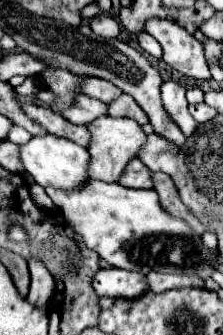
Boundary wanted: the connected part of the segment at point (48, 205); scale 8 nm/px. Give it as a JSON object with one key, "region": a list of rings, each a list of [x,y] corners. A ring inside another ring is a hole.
{"region":[[[37,183],[29,187],[29,193],[31,193],[31,199],[35,201],[37,207],[41,207],[41,209],[55,209],[55,205],[53,205],[53,201],[47,197],[45,189],[41,189]]]}

